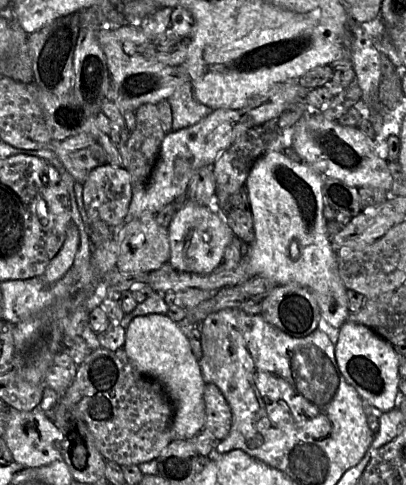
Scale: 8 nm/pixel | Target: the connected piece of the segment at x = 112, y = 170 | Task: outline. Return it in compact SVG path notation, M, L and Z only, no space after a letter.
M108 163L95 167L85 178L82 189L90 222L102 220L112 228L124 225L133 193L126 168Z

